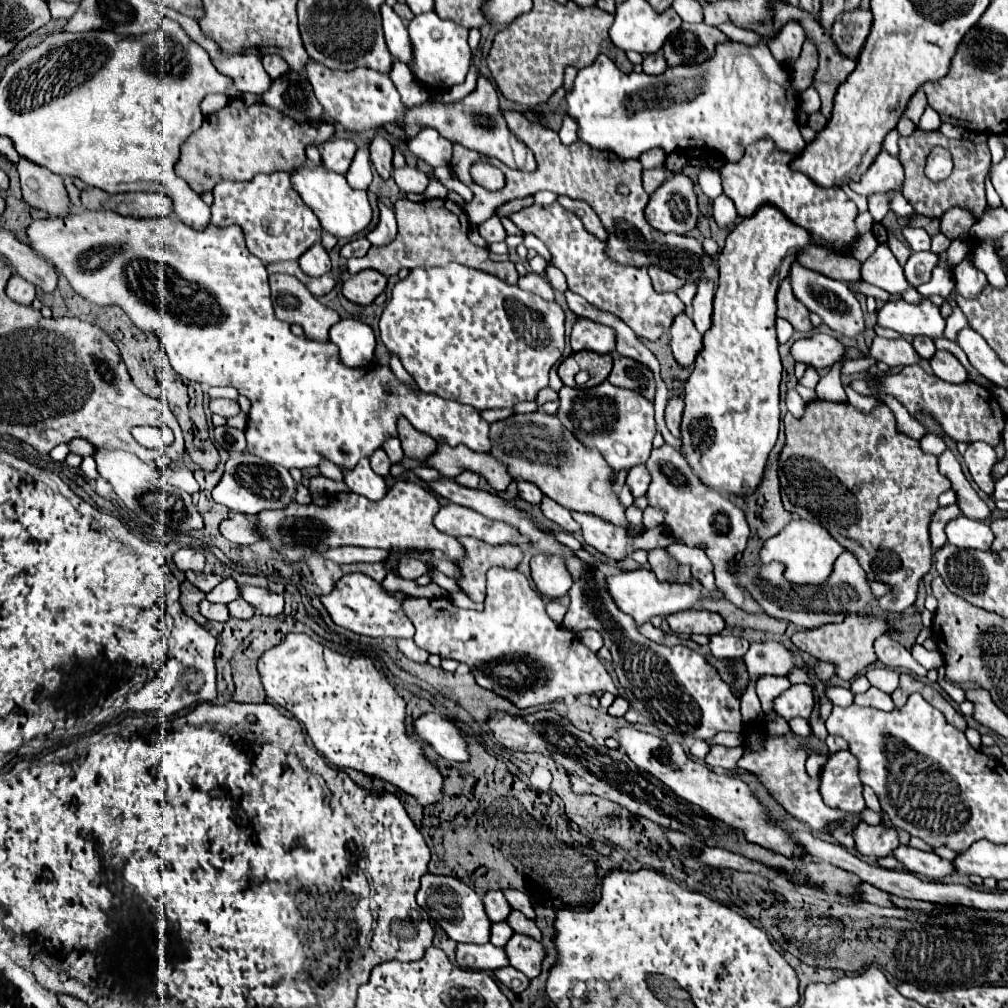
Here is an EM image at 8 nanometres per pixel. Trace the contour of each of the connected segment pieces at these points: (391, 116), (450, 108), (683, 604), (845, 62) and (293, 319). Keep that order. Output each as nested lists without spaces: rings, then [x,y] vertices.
[[[307,61],[303,71],[307,81],[313,85],[313,93],[317,101],[321,101],[323,111],[329,119],[339,121],[347,131],[363,131],[363,129],[381,129],[383,123],[395,121],[405,113],[405,105],[389,79],[379,71],[371,69],[355,69],[355,71],[333,71],[317,61]]]
[[[479,77],[477,89],[457,103],[425,101],[417,107],[409,107],[407,115],[403,115],[403,121],[399,121],[399,125],[391,125],[391,129],[387,129],[387,133],[395,141],[395,145],[393,145],[393,167],[406,165],[403,151],[399,147],[403,147],[423,127],[433,127],[445,139],[449,139],[451,143],[459,143],[459,145],[465,145],[467,149],[479,151],[481,155],[495,157],[511,169],[521,169],[521,171],[535,171],[537,169],[537,161],[535,161],[535,155],[531,153],[531,149],[507,129],[507,123],[503,121],[503,113],[501,113],[501,107],[499,107],[497,91],[485,77]]]
[[[637,569],[637,571],[625,571],[613,577],[607,577],[607,591],[611,591],[611,597],[615,605],[631,615],[637,625],[649,621],[653,615],[667,617],[683,609],[691,609],[695,603],[699,605],[703,601],[703,587],[699,581],[693,585],[677,585],[677,583],[659,583],[655,573],[649,569]]]
[[[777,3],[775,9],[773,9],[773,13],[775,13],[775,25],[777,25],[777,27],[783,27],[789,19],[797,19],[797,21],[803,25],[805,33],[807,33],[809,37],[815,39],[817,49],[819,49],[819,69],[817,69],[817,73],[815,73],[815,83],[813,83],[813,87],[817,89],[817,93],[819,93],[819,97],[821,97],[821,113],[829,119],[829,117],[831,117],[833,97],[835,97],[835,93],[837,93],[837,87],[839,87],[839,85],[853,73],[853,69],[857,67],[857,61],[845,57],[845,55],[837,49],[835,41],[831,39],[831,31],[827,31],[827,29],[821,27],[817,15],[811,15],[811,13],[803,11],[803,9],[799,9],[799,7],[791,7],[791,5],[787,5],[787,3],[785,3],[785,5]]]
[[[269,275],[269,285],[277,319],[301,325],[305,335],[317,341],[329,339],[329,329],[339,321],[333,309],[321,305],[297,277]]]

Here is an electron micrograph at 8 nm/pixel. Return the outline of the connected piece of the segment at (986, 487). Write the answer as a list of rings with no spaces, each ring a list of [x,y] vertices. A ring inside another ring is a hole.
[[[975,441],[969,445],[969,449],[963,455],[973,481],[979,485],[981,491],[985,491],[987,495],[993,495],[995,491],[995,479],[993,479],[993,467],[999,461],[997,453],[991,445],[983,443],[983,441]]]

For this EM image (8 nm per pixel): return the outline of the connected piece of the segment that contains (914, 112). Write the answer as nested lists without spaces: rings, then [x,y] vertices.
[[[917,89],[917,93],[911,97],[911,101],[909,101],[907,109],[905,109],[905,115],[907,115],[907,117],[913,121],[913,123],[919,123],[919,117],[923,115],[925,107],[927,107],[925,93],[923,93],[921,89]]]

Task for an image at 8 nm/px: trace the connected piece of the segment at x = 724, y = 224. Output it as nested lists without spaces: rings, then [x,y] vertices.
[[[719,195],[713,201],[713,219],[715,219],[717,227],[721,227],[721,229],[733,229],[733,225],[737,225],[741,221],[741,217],[735,211],[735,205],[725,195]]]

